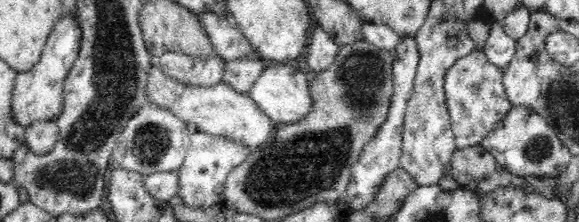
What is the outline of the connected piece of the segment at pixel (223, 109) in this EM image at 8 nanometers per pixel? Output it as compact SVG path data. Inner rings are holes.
M151 56L147 74L144 90L147 101L168 109L193 131L236 140L253 149L272 138L275 124L260 112L247 92L238 91L226 82L205 86L177 80L164 70L159 56Z

